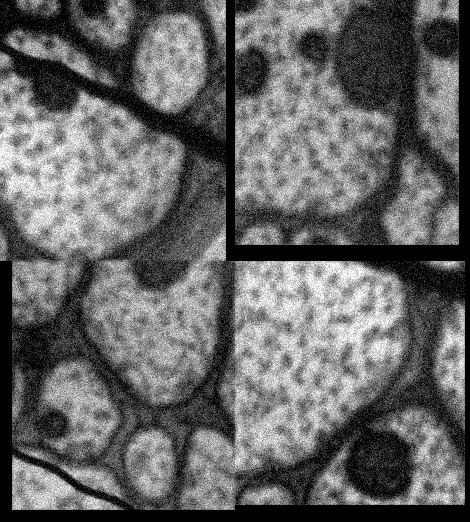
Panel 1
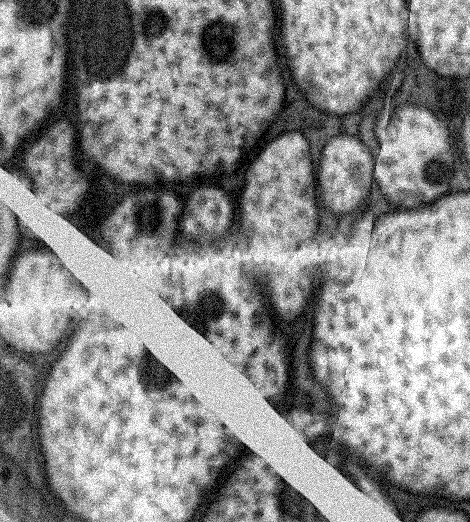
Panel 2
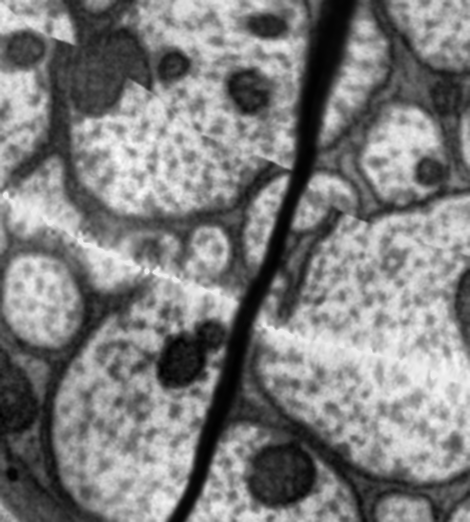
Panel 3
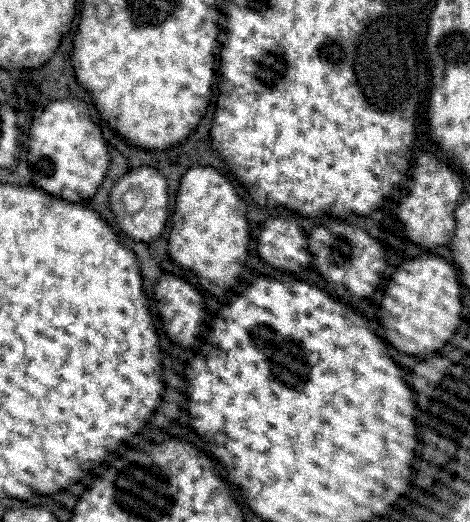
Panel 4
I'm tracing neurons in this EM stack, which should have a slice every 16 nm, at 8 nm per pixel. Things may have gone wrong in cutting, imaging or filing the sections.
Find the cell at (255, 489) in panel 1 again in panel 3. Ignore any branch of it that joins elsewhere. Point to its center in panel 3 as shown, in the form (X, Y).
(405, 521)

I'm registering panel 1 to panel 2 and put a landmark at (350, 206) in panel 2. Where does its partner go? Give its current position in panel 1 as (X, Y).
(145, 493)

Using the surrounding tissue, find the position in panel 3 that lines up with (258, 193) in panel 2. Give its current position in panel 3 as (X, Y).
(258, 229)

